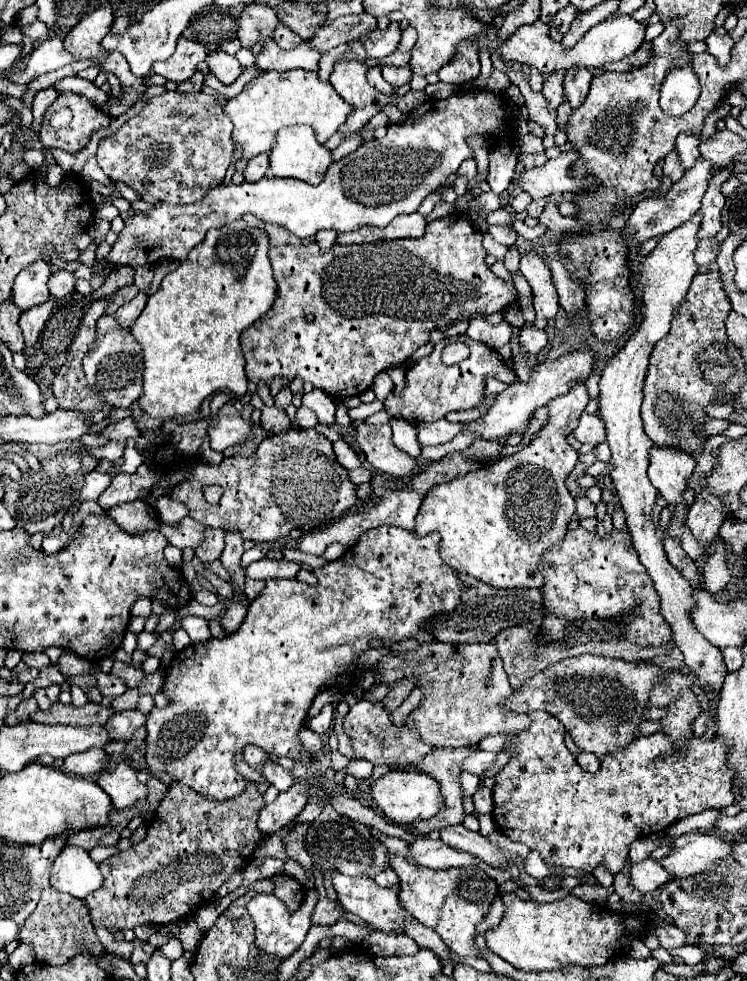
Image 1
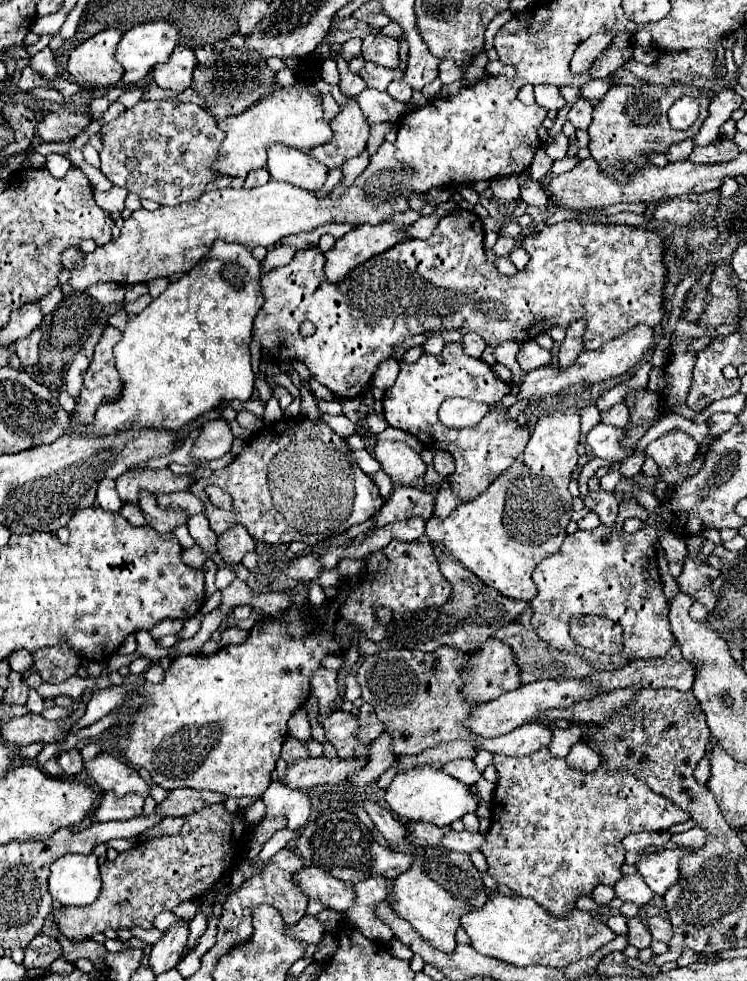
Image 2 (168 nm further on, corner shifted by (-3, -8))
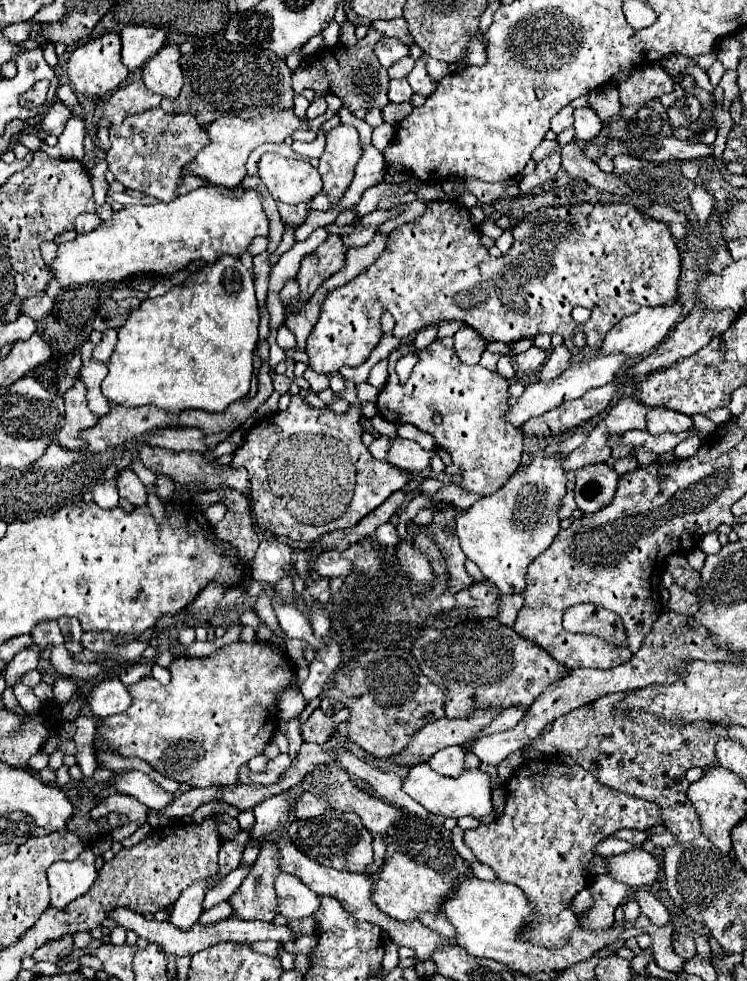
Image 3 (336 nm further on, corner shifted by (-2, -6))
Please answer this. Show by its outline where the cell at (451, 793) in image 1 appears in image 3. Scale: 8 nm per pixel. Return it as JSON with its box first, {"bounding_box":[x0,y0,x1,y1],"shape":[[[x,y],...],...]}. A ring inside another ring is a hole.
{"bounding_box":[294,794,328,818],"shape":[[[302,794],[298,798],[298,802],[296,802],[294,816],[296,818],[316,818],[316,816],[320,816],[326,810],[328,810],[326,802],[320,802],[314,794]]]}

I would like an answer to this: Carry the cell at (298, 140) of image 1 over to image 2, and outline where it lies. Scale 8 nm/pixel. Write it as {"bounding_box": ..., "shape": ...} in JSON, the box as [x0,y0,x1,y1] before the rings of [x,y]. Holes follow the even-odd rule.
{"bounding_box":[267,146,327,192],"shape":[[[273,146],[267,150],[267,172],[273,180],[289,182],[309,192],[317,192],[327,180],[327,168],[297,148]]]}

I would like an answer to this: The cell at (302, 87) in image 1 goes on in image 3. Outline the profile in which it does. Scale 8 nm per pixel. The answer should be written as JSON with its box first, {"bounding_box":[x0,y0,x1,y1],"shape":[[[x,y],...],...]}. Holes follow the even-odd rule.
{"bounding_box":[188,110,310,188],"shape":[[[280,110],[270,112],[260,118],[248,118],[242,120],[238,116],[220,116],[208,126],[210,144],[200,150],[200,154],[188,164],[188,172],[208,180],[210,184],[220,184],[224,188],[236,188],[242,178],[246,176],[246,160],[254,148],[258,148],[264,142],[284,142],[288,136],[294,134],[296,128],[310,128],[308,120],[302,120],[294,114],[294,110]]]}

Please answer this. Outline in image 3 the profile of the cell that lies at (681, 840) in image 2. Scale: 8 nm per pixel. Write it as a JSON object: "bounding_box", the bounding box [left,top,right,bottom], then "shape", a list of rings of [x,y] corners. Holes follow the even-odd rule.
{"bounding_box":[648,832,676,848],"shape":[[[664,832],[664,834],[652,834],[648,840],[654,842],[656,846],[662,846],[662,848],[668,848],[668,846],[676,844],[676,836],[668,834],[668,832]]]}

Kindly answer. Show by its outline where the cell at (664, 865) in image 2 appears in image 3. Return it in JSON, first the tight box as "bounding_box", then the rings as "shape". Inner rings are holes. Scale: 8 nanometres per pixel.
{"bounding_box":[606,848,660,888],"shape":[[[634,848],[628,854],[608,856],[606,866],[610,870],[610,876],[632,886],[632,888],[644,888],[656,882],[660,874],[660,862],[654,854]]]}

